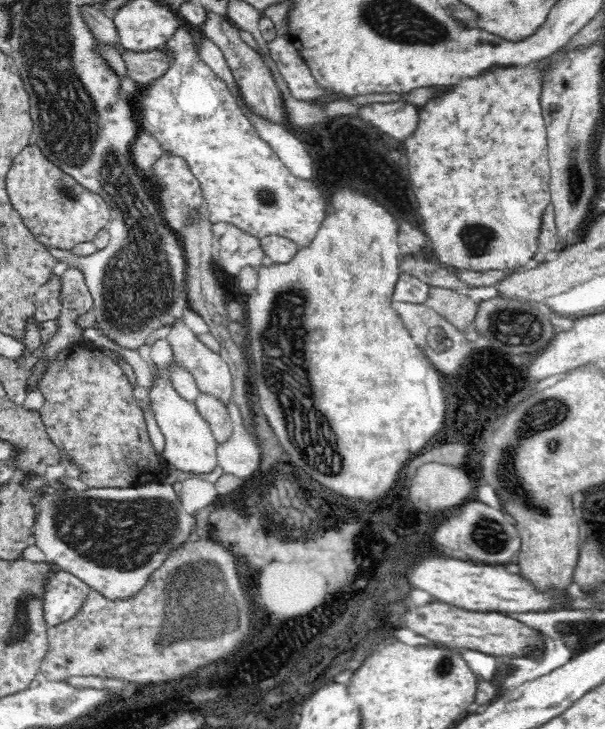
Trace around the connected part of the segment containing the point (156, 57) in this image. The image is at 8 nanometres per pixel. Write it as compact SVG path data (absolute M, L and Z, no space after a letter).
M124 50L121 54L125 64L125 76L145 85L160 76L167 67L167 56L161 50L136 52Z

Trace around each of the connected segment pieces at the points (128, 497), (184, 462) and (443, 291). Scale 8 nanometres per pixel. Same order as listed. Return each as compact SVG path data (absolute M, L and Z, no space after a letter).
M56 482L54 490L48 486L34 502L32 538L34 546L42 550L46 562L69 572L102 595L118 600L137 593L147 576L157 569L172 547L193 537L196 520L184 511L175 486L169 483L150 483L141 487L86 488L76 490L66 483Z
M152 367L152 386L150 386L150 407L152 416L158 423L161 434L165 437L162 456L170 470L180 470L185 473L208 474L216 468L216 437L210 428L210 423L202 415L194 402L182 398L172 380L166 376L166 370Z
M430 287L427 292L426 306L446 317L458 330L466 330L474 320L477 304L468 293L455 289Z

